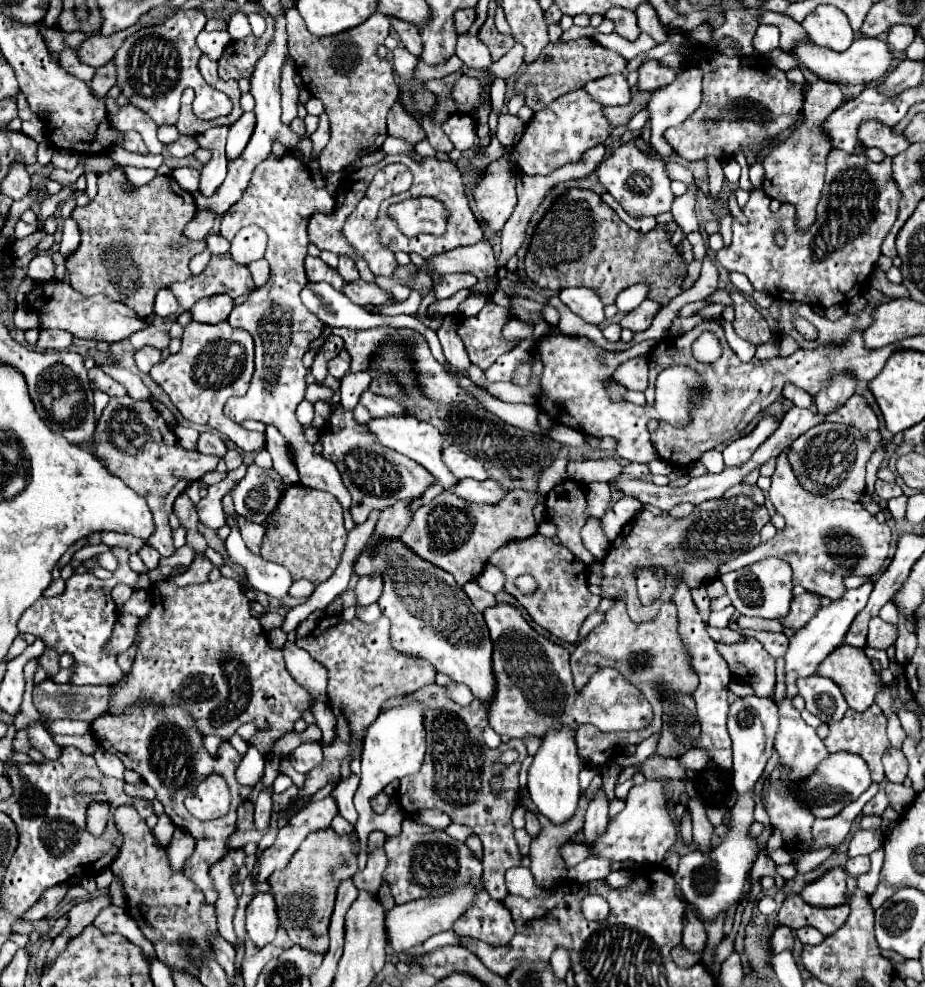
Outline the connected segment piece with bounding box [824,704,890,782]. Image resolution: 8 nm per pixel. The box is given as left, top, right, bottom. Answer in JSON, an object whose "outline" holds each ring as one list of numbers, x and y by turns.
{"outline":[[872,704,872,706,870,706,868,710,864,710,864,712,856,712,856,710,852,710,852,708,848,708,842,720,830,722,828,726,830,726,830,734,828,734,828,738,824,740,828,752,846,750,846,752,856,752,856,754,860,754,860,756,866,760,866,764,868,764,868,768,870,768,870,772,872,772,872,782,882,782,882,762,880,762,880,758,882,758,882,754,888,750,890,740,888,740,888,736,886,736,886,716,882,714,880,706,878,706,878,704]]}

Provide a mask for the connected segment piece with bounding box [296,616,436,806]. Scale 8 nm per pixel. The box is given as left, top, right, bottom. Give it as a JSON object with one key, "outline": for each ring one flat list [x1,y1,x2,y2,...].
{"outline":[[324,616,310,636,296,640,296,646,310,652,314,660,328,668,328,704,336,718,334,740,330,744,320,742,324,756,328,758,328,766,310,770,306,774,306,786,300,790,300,798,296,802,302,806,316,790,324,788,330,782,340,782,340,778,332,778,332,774,340,774,340,764,346,756,352,754,354,758,360,758,362,730,378,714,380,704,392,696,414,692,426,684,432,684,436,678,436,668,424,658,410,656,392,648,390,620,386,616,374,624,366,624,360,618,346,622,342,616]]}

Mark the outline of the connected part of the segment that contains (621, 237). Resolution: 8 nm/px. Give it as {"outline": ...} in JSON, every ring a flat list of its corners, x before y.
{"outline":[[570,188,552,202,544,218,536,224,524,258,524,270,534,284,552,292,578,286,592,288,600,294,602,304,614,304,620,290,646,282,650,286,648,298,668,304,680,294,680,284,686,274,680,256,670,246,670,236,676,228,676,222,656,224,654,230,642,234,624,224,596,192]]}

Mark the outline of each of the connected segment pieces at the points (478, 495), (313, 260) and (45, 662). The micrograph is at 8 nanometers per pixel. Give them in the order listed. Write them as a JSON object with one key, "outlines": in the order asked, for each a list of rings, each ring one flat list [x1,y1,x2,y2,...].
{"outlines":[[[464,478,464,480,458,480,452,488,450,488,452,494,464,498,464,500,470,500,470,502,484,502,484,504,496,504,500,502,500,498,504,496,504,490,494,482,494,480,484,480,484,482,478,482,478,480,472,480,472,478]],[[306,256,306,274,310,282,328,282,336,290,342,290,344,286,344,280,340,278,340,274,316,256]],[[46,648,42,652,42,656,38,658,38,666,42,666,50,678,56,676,58,670,60,670,60,654,56,650,52,650,52,648]]]}

